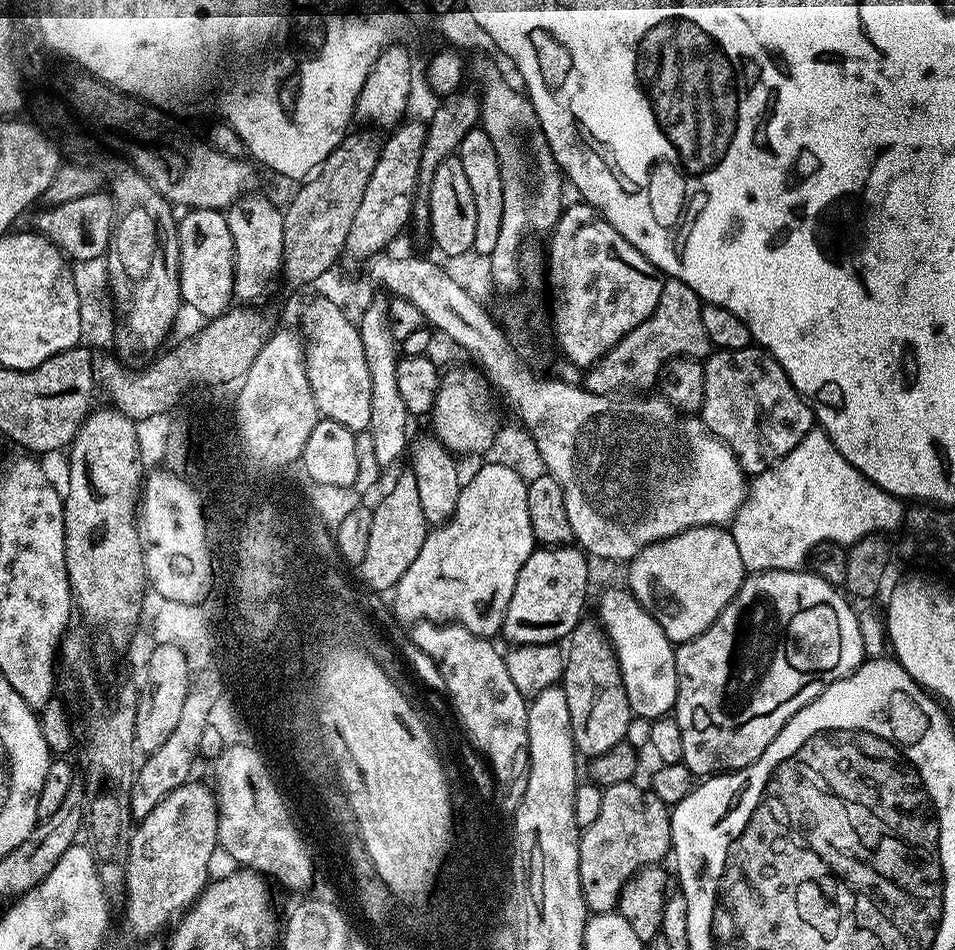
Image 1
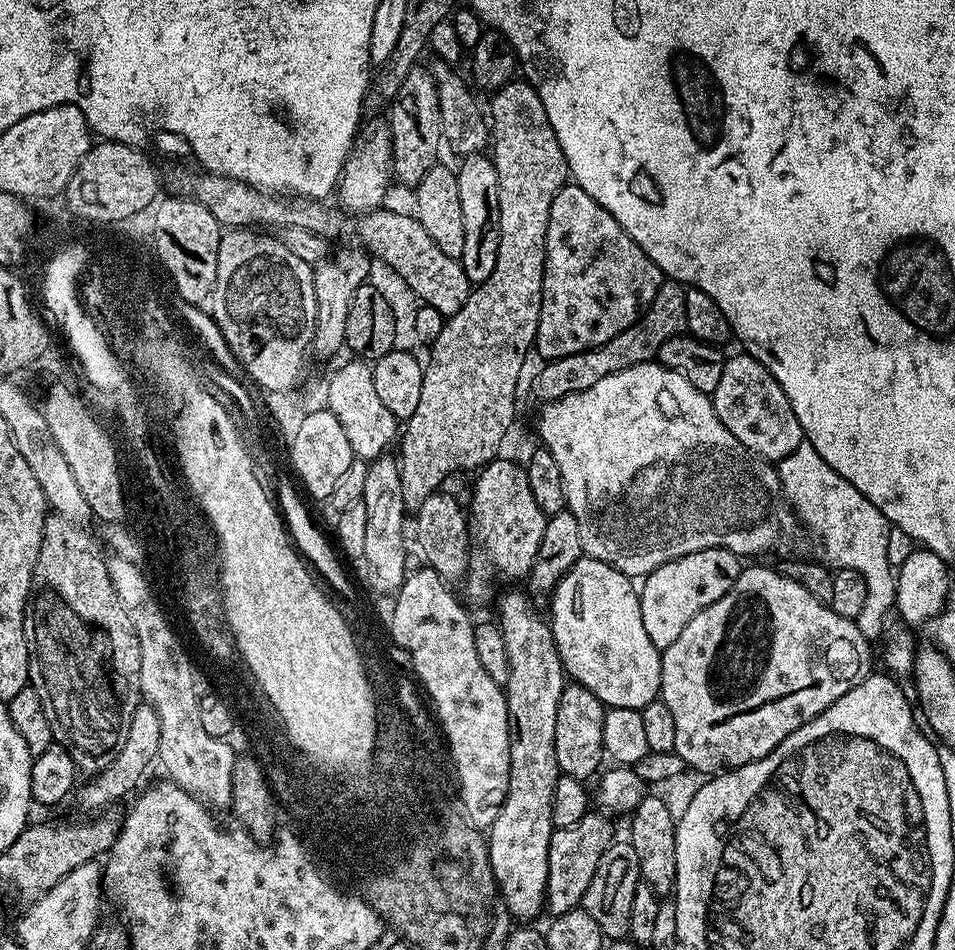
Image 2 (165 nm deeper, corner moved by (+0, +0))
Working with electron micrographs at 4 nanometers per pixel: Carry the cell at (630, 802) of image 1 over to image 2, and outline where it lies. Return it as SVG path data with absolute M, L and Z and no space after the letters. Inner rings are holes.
M604 814L583 816L577 824L569 828L557 828L550 838L548 847L548 895L546 908L553 917L579 909L584 902L586 886L600 861L600 855L613 843L609 817Z

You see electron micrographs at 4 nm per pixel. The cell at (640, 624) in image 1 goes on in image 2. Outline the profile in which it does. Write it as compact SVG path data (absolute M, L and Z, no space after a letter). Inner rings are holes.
M582 558L557 582L550 593L552 637L565 673L610 708L644 708L660 695L661 649L650 642L642 626L642 606L637 585L629 576L601 560Z

